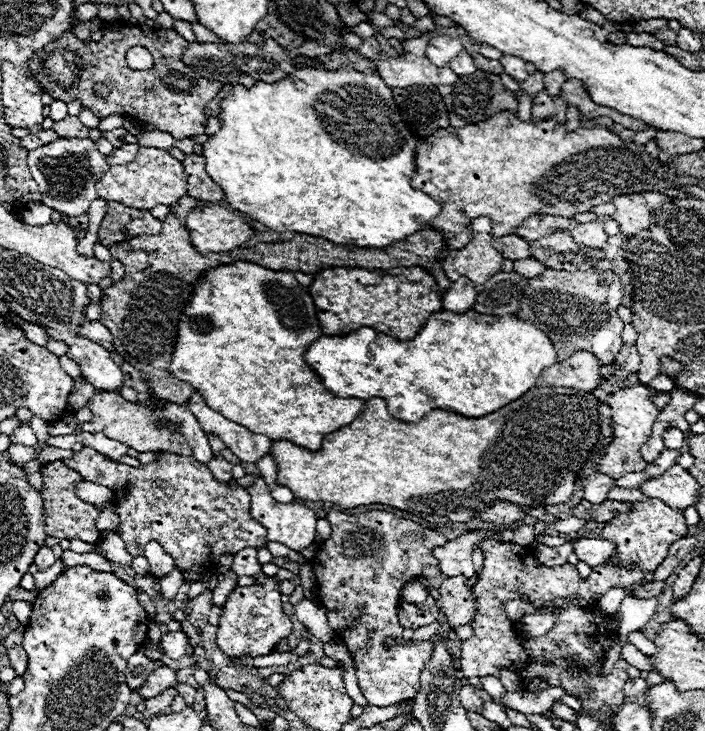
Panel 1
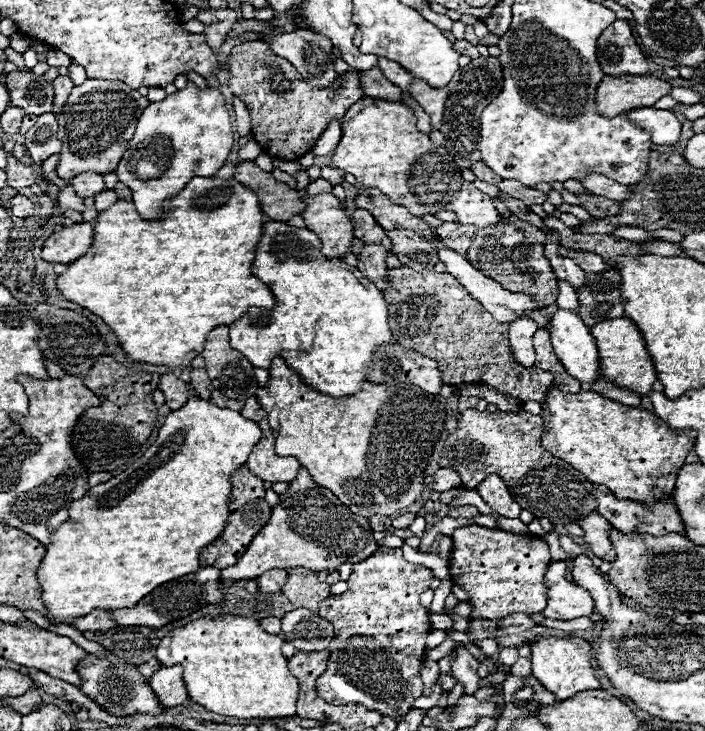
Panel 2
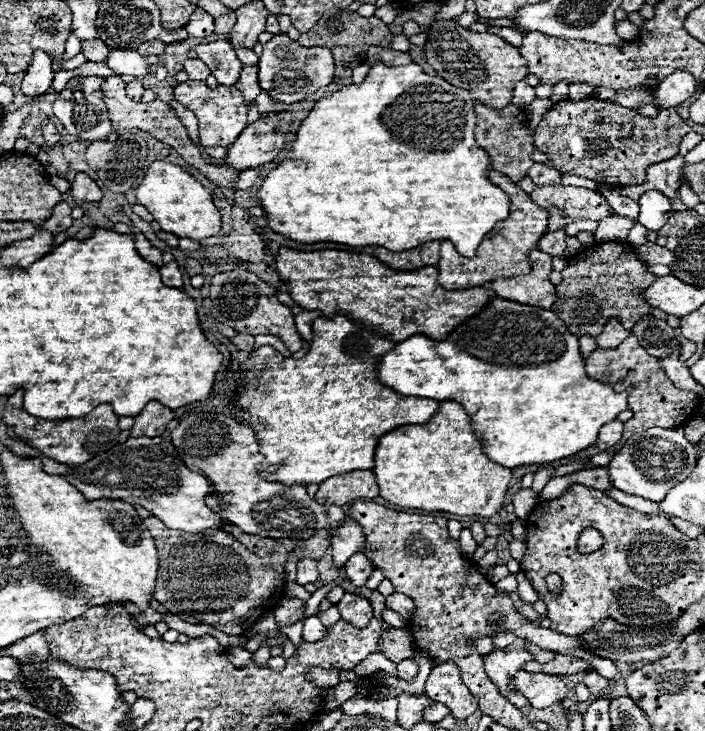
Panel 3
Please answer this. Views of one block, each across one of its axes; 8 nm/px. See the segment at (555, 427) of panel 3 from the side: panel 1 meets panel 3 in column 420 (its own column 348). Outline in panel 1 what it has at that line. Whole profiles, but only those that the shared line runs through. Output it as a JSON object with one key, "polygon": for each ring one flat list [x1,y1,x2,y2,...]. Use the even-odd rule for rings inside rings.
{"polygon":[[442,310,432,314,412,340,404,342,372,328,360,328,348,336,320,336,308,346,304,360,316,370,330,394,362,400,382,398,392,416,402,422,418,422,424,414,436,408,452,410,466,418,480,418,500,410,536,386,540,372,546,366,556,364,556,350,542,330,512,314,484,316,474,310,468,310,466,314,450,314]]}

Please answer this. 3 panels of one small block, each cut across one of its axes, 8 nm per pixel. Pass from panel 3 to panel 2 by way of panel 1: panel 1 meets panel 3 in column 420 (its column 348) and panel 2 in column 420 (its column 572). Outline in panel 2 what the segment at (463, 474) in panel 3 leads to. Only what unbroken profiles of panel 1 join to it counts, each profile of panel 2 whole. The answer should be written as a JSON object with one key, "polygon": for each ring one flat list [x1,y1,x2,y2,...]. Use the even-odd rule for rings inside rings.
{"polygon":[[274,358,270,366,270,380,256,392,258,404,266,410,270,428,276,436,276,454,294,456,314,478,316,484,332,490,354,514,366,518,374,514,394,516,410,506,424,488,424,468,428,456,444,428,444,404,418,386,386,386,364,382,358,394,346,398,330,398,310,390,282,358]]}

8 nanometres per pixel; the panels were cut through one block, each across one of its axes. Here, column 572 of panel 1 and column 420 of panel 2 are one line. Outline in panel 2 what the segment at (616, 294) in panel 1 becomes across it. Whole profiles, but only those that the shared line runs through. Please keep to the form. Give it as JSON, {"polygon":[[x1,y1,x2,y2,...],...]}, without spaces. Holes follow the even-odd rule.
{"polygon":[[400,266,400,268,392,268,388,270,388,276,384,278,386,288,384,292,384,300,388,302,388,322,390,322,390,332,394,336,394,340,410,350,422,352,424,356,432,358,438,362,438,370,442,374,442,382,444,384,490,384,492,388,496,388,502,394,510,394,522,402,528,400,536,400,536,402,544,402,546,392,552,388,554,376,546,374,542,370,538,370,536,366,532,368,524,368,518,366,518,362,514,362,514,356,510,354,510,346,506,342,506,330,508,324,500,324,492,318,492,314,488,314,480,302,474,302,474,298,470,298,470,294,466,294,464,286,460,282,456,282,456,278,452,278,448,272,434,272,434,270,424,270,424,272,416,272,412,268]]}

